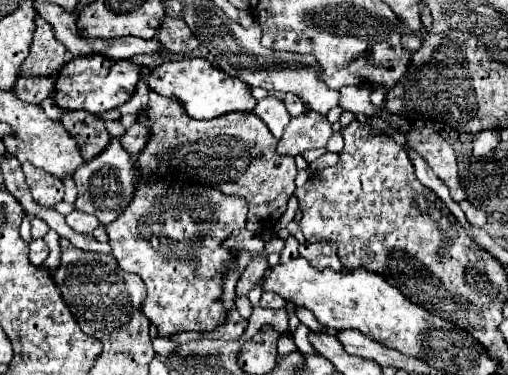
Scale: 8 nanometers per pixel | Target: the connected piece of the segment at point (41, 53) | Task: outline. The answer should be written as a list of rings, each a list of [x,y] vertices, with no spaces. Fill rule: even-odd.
[[[36,17],[34,23],[36,23],[34,41],[30,47],[30,55],[20,65],[20,75],[54,77],[54,73],[58,73],[60,67],[64,65],[66,47],[54,37],[54,29],[48,21],[42,21],[42,17]]]

